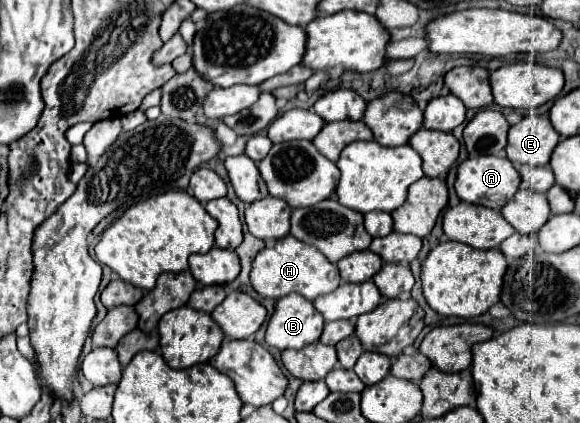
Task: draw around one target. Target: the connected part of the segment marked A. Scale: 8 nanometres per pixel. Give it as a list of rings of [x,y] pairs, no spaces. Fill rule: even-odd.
[[[480,155],[480,157],[470,157],[466,161],[462,161],[458,165],[458,175],[456,175],[456,195],[466,201],[466,203],[474,203],[474,205],[484,205],[490,209],[500,211],[502,205],[506,201],[510,201],[510,197],[514,197],[514,193],[520,187],[520,173],[514,169],[514,165],[504,159],[504,157],[496,157],[496,155]]]

